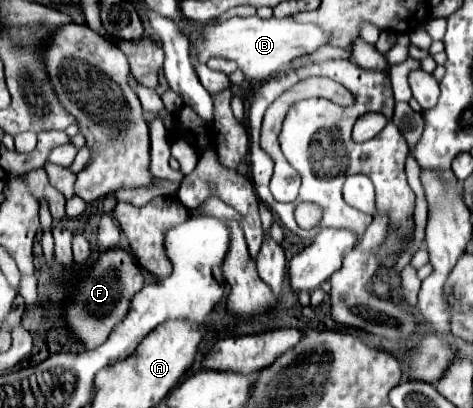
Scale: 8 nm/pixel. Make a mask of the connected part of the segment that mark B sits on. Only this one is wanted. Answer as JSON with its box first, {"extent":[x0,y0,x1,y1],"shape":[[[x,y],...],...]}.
{"extent":[190,16,328,82],"shape":[[[292,16],[284,18],[230,18],[222,24],[208,24],[206,28],[196,28],[190,34],[190,44],[198,52],[200,62],[208,62],[212,56],[222,56],[228,60],[236,60],[238,68],[250,82],[268,80],[276,70],[284,68],[298,56],[306,56],[316,52],[320,46],[328,42],[328,34],[318,30],[318,26],[296,22]]]}

